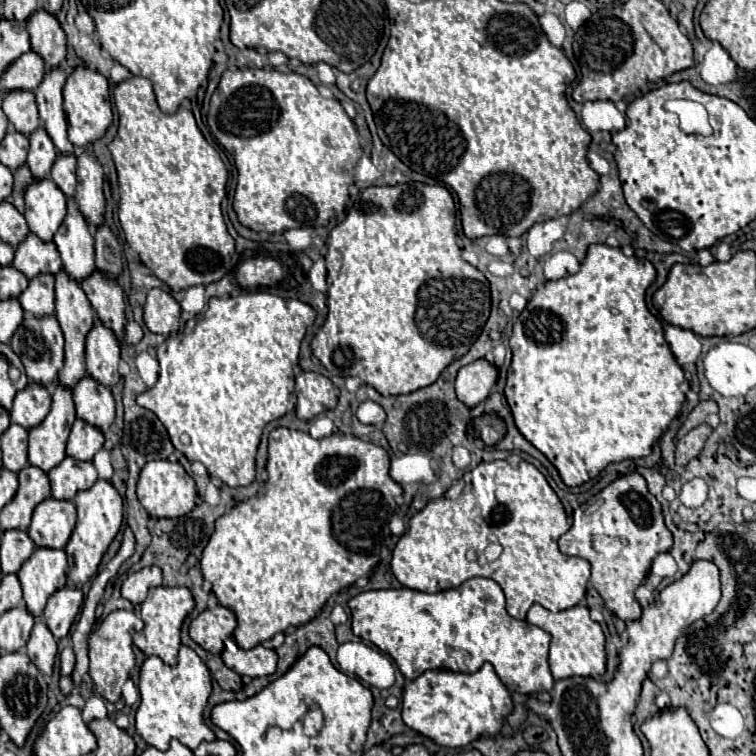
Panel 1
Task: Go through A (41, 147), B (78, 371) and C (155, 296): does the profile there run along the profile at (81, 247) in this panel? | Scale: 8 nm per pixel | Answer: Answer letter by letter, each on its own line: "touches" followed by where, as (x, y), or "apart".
A: apart
B: touches (70, 277)
C: apart

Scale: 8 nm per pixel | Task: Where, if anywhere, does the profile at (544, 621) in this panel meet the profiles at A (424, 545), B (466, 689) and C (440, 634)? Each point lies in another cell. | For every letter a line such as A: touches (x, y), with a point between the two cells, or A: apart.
A: touches (550, 610)
B: apart
C: touches (549, 645)

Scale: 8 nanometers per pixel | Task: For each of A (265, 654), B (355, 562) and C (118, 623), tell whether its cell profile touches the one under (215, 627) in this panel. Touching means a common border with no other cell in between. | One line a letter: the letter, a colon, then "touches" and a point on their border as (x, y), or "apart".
A: touches (223, 644)
B: touches (232, 612)
C: apart

